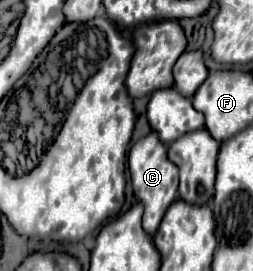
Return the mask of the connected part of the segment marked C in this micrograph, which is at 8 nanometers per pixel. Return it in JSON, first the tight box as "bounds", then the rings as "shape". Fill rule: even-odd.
{"bounds":[128,134,178,236],"shape":[[[148,134],[146,138],[138,140],[128,156],[128,170],[130,170],[130,180],[132,180],[132,190],[134,196],[142,202],[144,206],[144,218],[142,218],[142,228],[146,234],[154,236],[158,232],[158,226],[162,222],[164,212],[168,206],[176,200],[178,194],[178,168],[170,162],[166,154],[166,146],[158,140],[158,134]]]}

